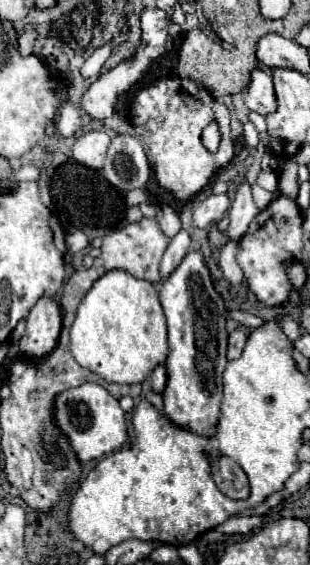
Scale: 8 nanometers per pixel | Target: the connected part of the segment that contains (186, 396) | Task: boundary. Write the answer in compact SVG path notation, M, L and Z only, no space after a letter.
M197 251L187 253L181 265L161 285L161 305L169 325L169 381L163 393L165 415L181 429L201 437L213 437L221 413L221 375L227 365L227 307L215 291L209 269Z

